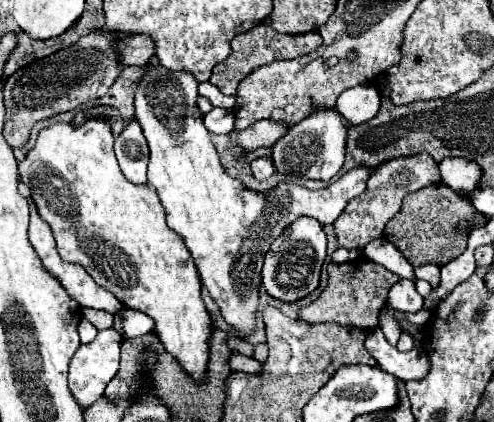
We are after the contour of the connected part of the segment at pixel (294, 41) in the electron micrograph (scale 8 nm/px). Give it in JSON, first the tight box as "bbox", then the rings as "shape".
{"bbox":[209,23,321,95],"shape":[[[260,23],[255,29],[235,37],[235,41],[231,43],[231,49],[233,49],[231,55],[227,57],[227,61],[215,65],[215,69],[213,69],[211,77],[209,77],[209,83],[213,83],[223,95],[233,95],[239,81],[243,81],[243,77],[253,73],[255,67],[268,65],[276,60],[291,60],[300,57],[315,51],[319,45],[321,45],[321,35],[319,33],[287,35],[278,33],[271,29],[270,26]]]}

